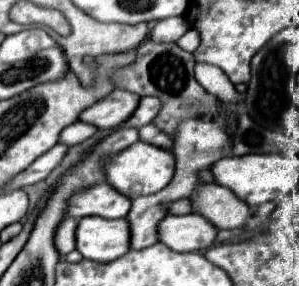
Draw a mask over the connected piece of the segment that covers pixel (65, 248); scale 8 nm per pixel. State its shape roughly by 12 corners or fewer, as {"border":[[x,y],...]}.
{"border":[[61,220],[55,232],[59,258],[75,250],[77,220]]}

